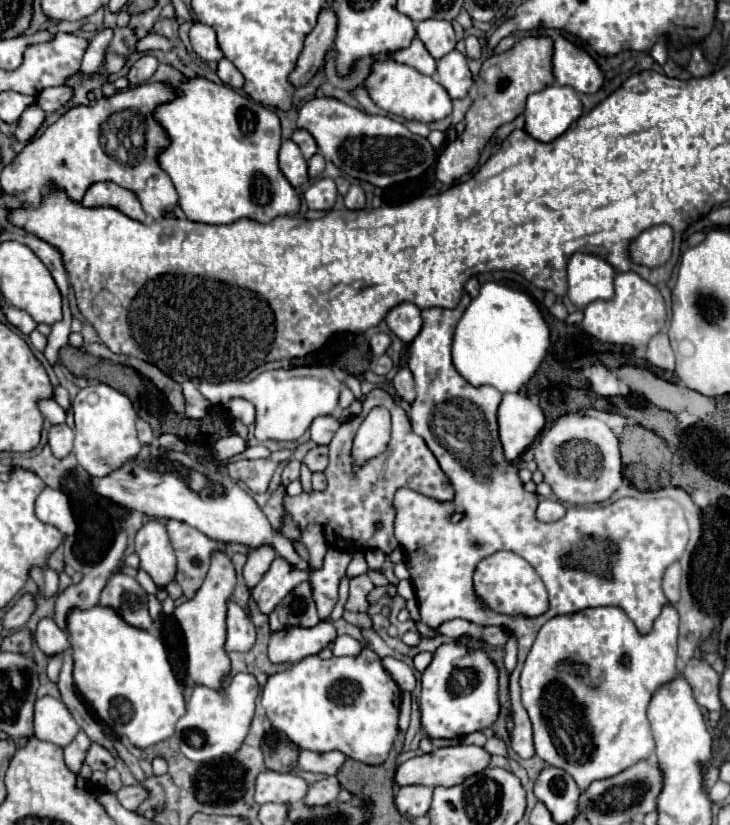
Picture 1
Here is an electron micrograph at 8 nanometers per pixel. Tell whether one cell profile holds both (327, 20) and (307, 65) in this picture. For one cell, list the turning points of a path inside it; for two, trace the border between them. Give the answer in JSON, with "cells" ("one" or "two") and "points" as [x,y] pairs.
{"cells":"one","points":[[318,46]]}

